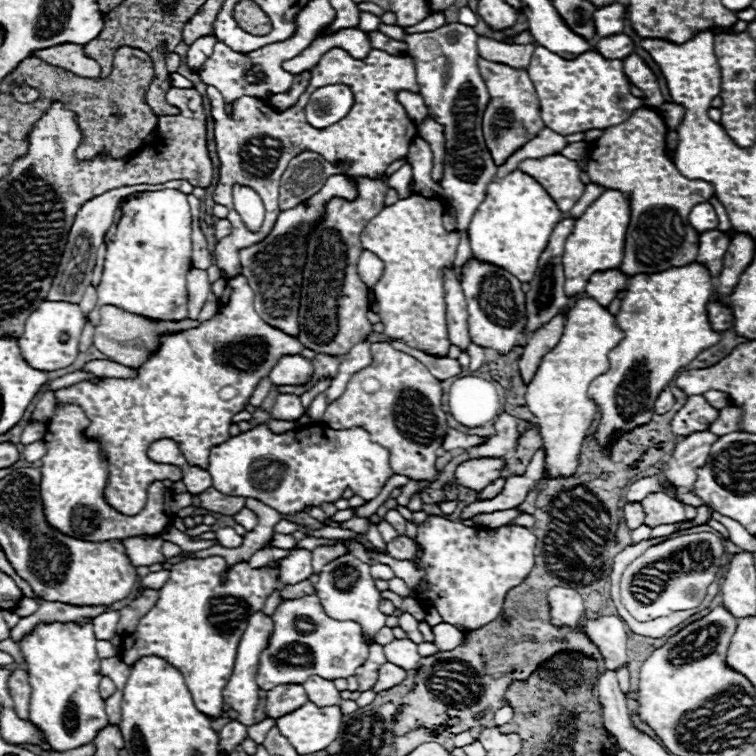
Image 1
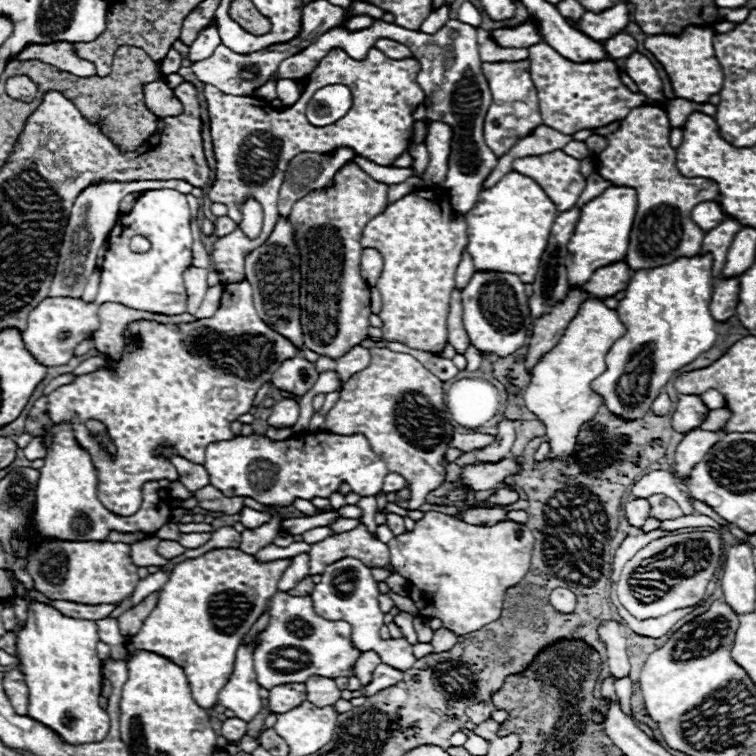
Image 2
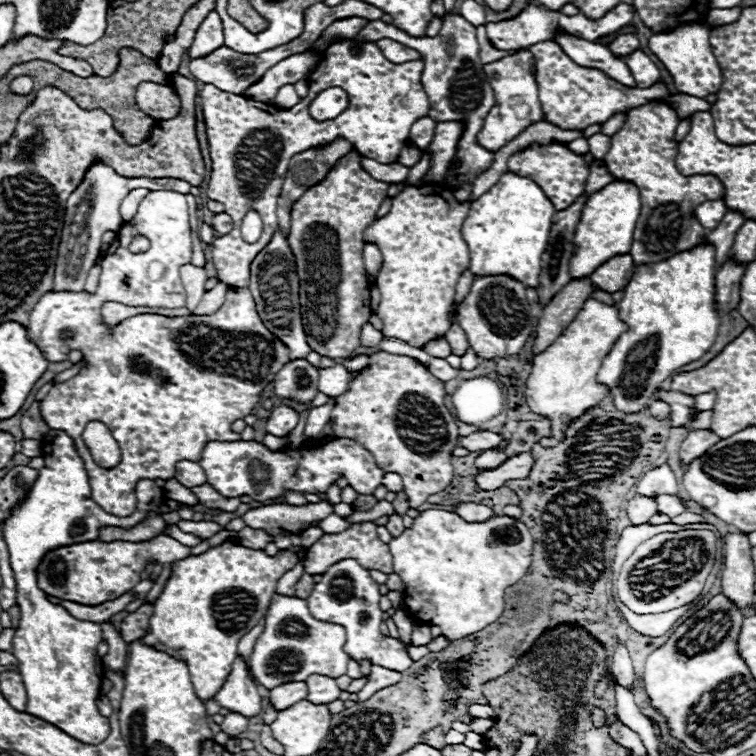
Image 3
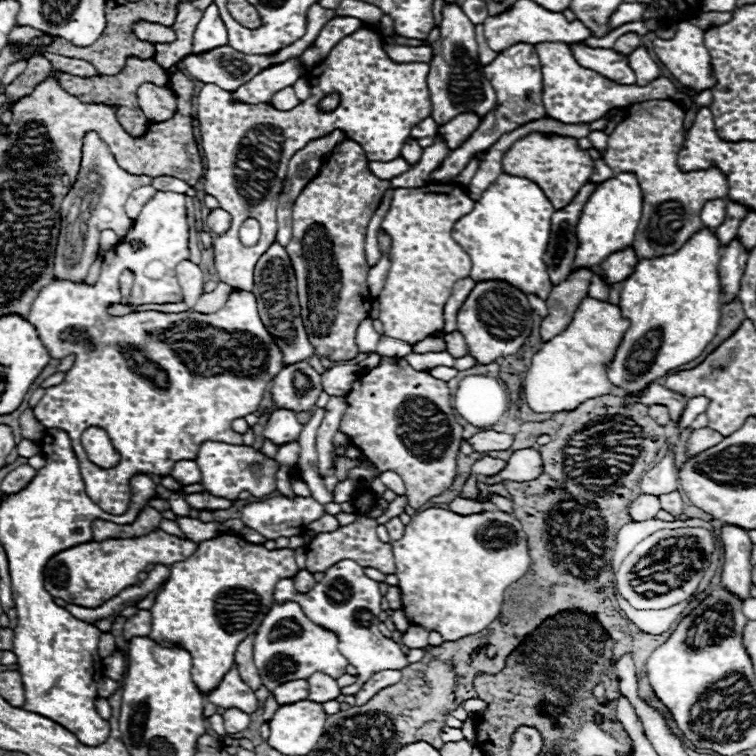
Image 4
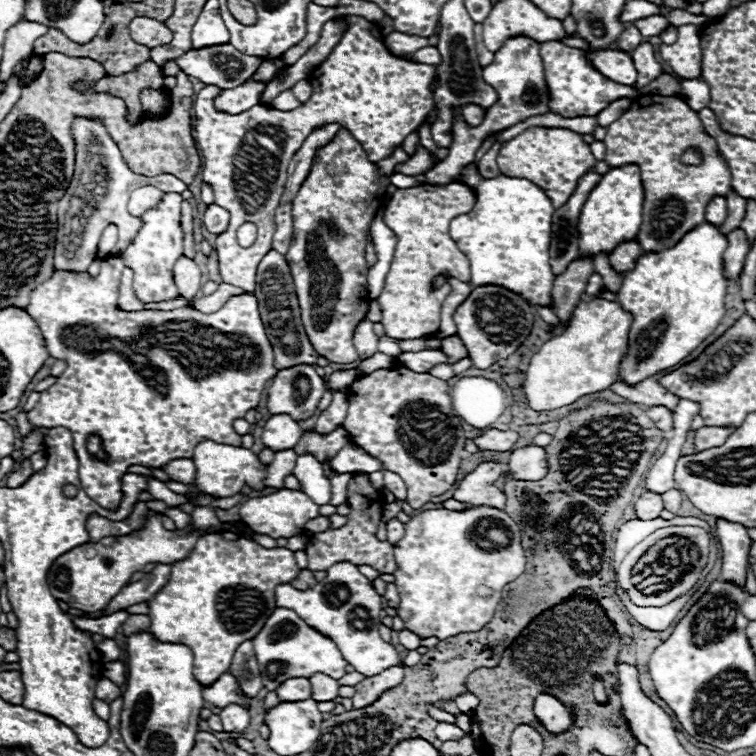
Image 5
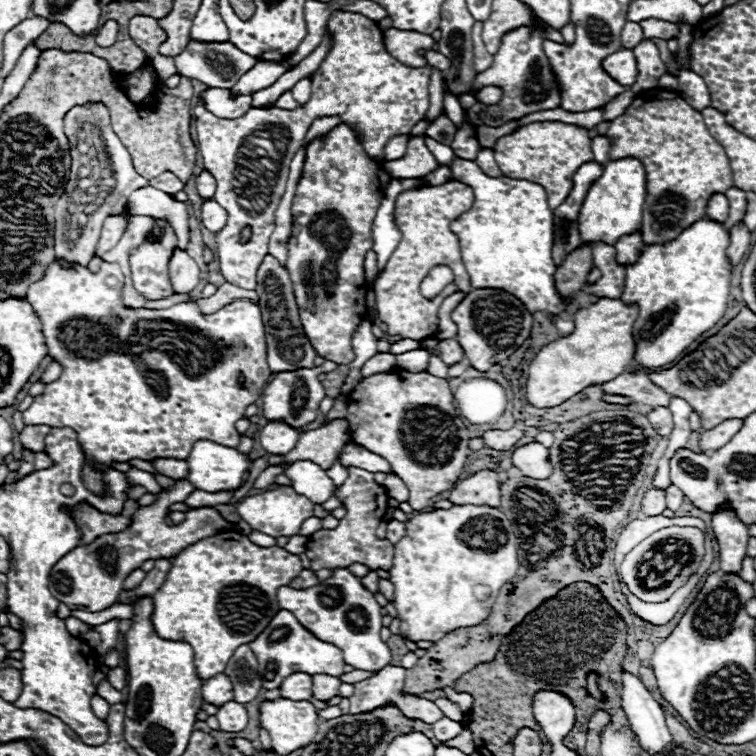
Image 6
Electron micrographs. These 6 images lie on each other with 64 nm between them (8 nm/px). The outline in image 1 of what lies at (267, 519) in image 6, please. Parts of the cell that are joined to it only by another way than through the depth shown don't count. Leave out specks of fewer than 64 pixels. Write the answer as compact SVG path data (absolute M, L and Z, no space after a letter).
M242 508L238 514L234 514L234 522L236 522L236 524L242 524L246 530L251 531L258 524L258 518L252 510Z

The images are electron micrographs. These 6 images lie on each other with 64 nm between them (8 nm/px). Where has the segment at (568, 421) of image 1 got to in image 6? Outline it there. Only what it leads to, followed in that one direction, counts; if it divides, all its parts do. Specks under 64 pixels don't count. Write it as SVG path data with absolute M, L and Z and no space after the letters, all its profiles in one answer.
M600 298L592 306L580 308L574 314L574 332L546 344L534 356L526 382L528 402L536 408L554 408L584 388L610 382L622 374L634 356L632 324L636 314L636 306L626 306L622 300L610 298Z

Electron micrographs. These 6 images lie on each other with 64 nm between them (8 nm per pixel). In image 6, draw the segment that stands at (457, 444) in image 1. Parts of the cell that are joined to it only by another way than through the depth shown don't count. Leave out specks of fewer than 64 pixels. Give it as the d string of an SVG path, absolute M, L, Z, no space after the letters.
M510 428L510 430L488 430L482 440L486 448L494 448L494 450L512 450L514 444L524 436L522 430L518 428Z

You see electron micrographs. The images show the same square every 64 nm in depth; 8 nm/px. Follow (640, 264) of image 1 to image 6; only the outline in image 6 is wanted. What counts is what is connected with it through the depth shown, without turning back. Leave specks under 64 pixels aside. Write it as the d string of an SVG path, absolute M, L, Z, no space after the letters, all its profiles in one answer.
M650 90L648 96L636 96L634 102L626 108L622 116L610 122L608 128L610 140L610 160L620 158L636 158L646 168L646 204L644 204L644 220L642 220L642 240L646 244L666 244L676 240L682 230L686 230L692 222L698 222L706 216L706 204L714 192L726 192L732 188L732 170L730 160L724 148L710 136L704 126L702 114L694 110L684 98L666 90Z

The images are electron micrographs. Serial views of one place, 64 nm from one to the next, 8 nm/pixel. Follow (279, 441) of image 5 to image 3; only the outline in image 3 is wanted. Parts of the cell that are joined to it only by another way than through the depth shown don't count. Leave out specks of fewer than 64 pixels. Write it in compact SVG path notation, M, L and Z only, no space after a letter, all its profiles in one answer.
M276 406L268 418L266 432L274 436L286 436L290 430L294 430L298 424L298 412L290 406Z

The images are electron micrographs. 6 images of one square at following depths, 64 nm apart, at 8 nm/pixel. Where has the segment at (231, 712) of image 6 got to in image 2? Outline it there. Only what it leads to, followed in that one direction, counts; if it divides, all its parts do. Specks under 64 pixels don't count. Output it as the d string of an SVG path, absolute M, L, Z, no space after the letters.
M226 718L222 724L220 734L228 740L228 742L238 742L244 734L246 734L246 722L240 718Z

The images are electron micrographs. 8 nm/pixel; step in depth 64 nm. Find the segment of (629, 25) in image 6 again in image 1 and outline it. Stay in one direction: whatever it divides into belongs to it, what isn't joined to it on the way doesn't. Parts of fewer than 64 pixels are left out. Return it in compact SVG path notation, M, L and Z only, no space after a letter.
M626 34L608 36L606 40L596 40L594 48L608 60L624 60L634 52L634 42Z

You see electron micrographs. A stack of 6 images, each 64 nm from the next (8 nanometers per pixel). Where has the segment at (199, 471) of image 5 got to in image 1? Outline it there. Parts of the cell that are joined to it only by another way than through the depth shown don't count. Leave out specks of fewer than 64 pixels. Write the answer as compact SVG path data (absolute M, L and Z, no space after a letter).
M312 422L300 430L288 430L284 434L274 434L266 424L258 424L252 430L230 438L226 444L212 448L208 472L212 476L212 486L218 488L218 492L226 492L228 496L256 498L280 512L282 516L306 512L306 506L336 502L342 498L342 492L346 488L354 490L356 496L368 502L382 492L388 478L394 474L386 448L370 442L370 434L364 428L332 430L322 422Z

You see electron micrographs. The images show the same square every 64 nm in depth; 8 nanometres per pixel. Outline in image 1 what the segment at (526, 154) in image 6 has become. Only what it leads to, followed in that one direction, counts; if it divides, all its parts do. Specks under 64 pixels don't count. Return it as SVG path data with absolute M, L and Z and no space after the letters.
M562 154L524 160L520 164L520 170L534 176L534 180L538 180L558 202L558 208L562 208L562 212L570 212L570 208L584 194L578 164L570 158L564 158Z

